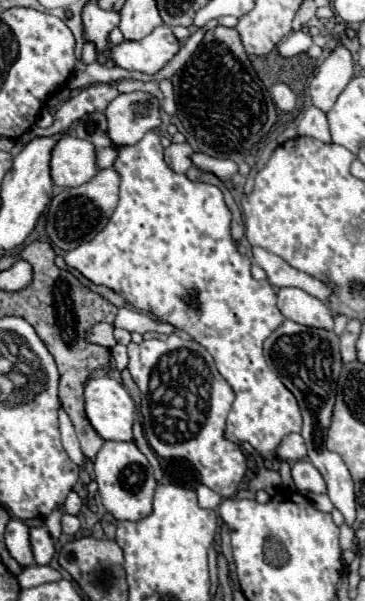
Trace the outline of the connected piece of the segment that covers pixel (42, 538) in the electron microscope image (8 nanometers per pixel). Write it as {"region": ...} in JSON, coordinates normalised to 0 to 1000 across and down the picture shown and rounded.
{"region":[[[123,875],[85,879],[85,912],[90,912],[90,925],[96,925],[101,942],[123,942],[140,935],[140,928],[151,922],[151,905],[145,905]]]}

